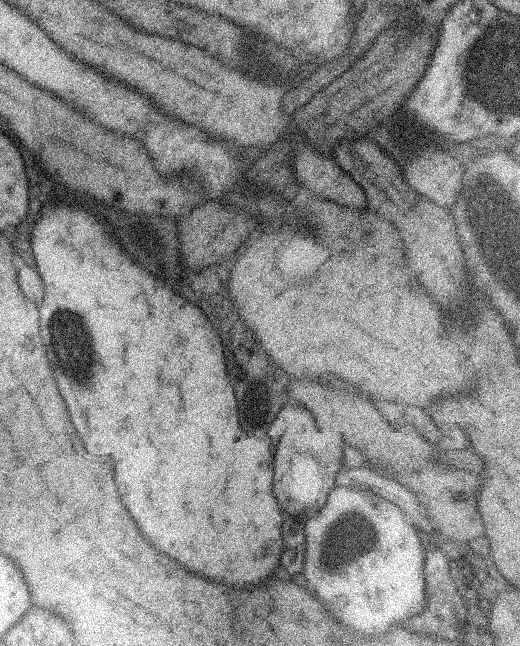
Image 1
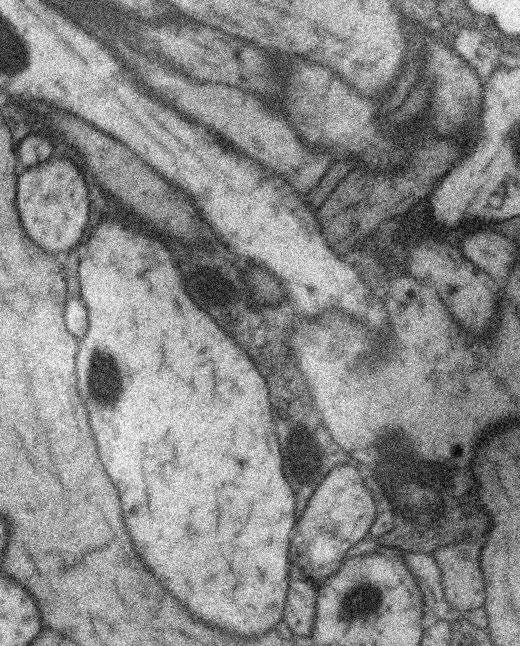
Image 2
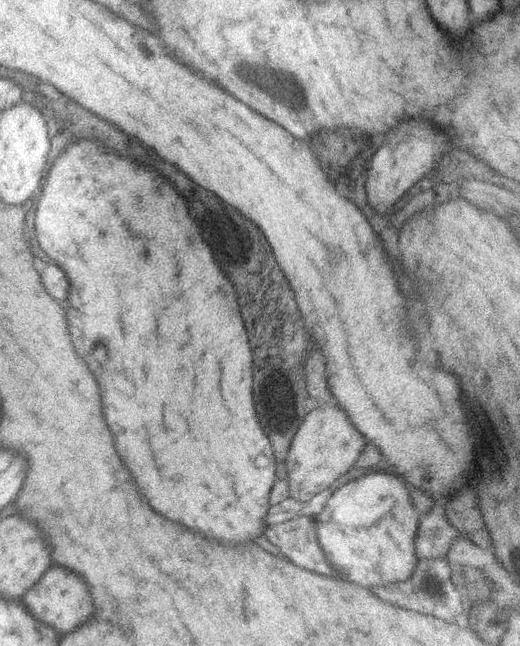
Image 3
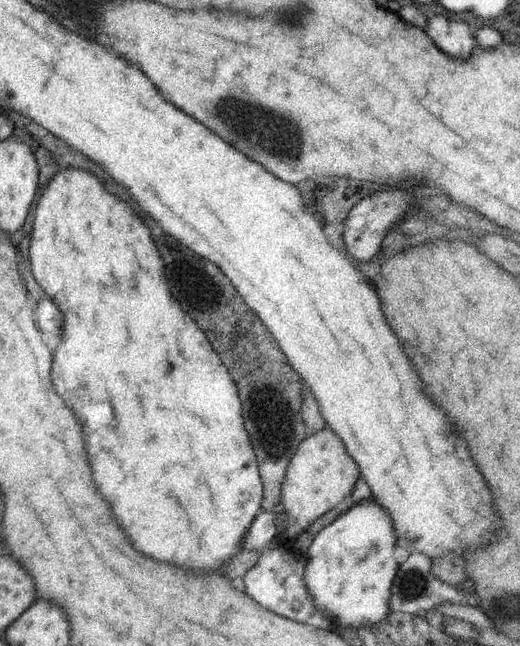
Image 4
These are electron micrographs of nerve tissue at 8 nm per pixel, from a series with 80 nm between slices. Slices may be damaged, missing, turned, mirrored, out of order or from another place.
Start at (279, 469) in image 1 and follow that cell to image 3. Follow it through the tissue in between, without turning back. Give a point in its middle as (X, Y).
(325, 447)

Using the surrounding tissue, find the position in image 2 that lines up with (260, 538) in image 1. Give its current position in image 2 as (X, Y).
(265, 600)

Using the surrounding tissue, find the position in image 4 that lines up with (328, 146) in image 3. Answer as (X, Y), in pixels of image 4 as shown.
(309, 187)

